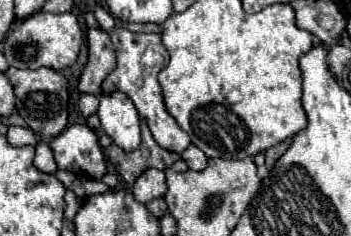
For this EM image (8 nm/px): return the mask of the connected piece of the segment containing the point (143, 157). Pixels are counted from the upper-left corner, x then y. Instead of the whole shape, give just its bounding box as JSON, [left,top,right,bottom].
[104,121,180,187]

